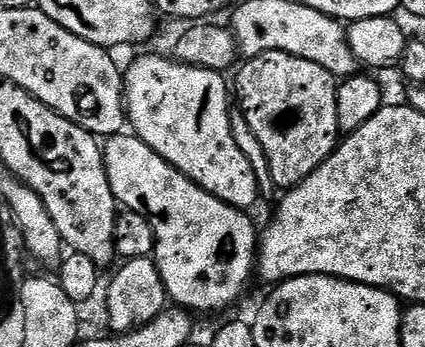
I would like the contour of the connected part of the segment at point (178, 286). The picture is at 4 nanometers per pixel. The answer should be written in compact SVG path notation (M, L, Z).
M139 136L109 137L102 144L102 157L115 200L125 211L150 220L154 231L152 259L158 266L167 297L191 314L222 312L232 307L256 272L260 232L246 217L249 215L208 194L208 190L173 168Z

